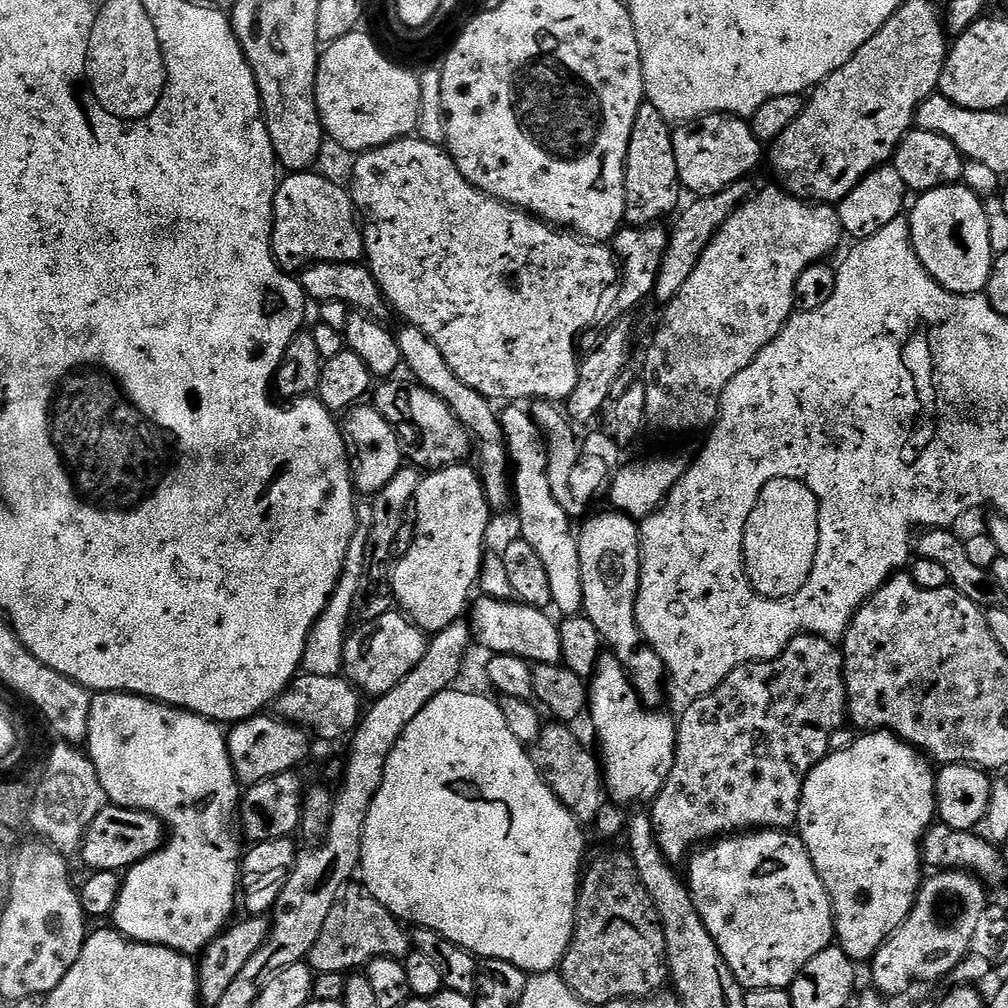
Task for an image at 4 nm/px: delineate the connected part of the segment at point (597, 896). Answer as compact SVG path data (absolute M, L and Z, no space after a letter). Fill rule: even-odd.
M627 851L608 852L587 865L580 881L580 897L576 903L576 929L559 971L570 986L589 1006L606 1006L615 1000L630 1000L655 996L670 980L668 943L660 915L646 890L631 855Z

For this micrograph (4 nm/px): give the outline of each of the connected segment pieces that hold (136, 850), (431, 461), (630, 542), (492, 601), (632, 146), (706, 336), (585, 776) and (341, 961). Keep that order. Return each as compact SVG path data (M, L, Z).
M106 806L90 822L90 826L84 835L84 842L78 849L78 856L84 859L85 869L101 872L123 873L142 862L150 854L154 854L166 843L166 825L154 814L143 812L137 808L117 808Z
M388 378L377 383L374 388L374 406L386 418L400 440L405 457L421 470L449 468L452 464L463 464L469 458L468 451L473 451L474 440L468 431L458 422L450 406L430 390L419 384L409 383L409 388L400 388L399 379Z
M615 510L592 517L579 529L580 577L583 586L583 613L598 627L600 636L613 655L628 671L628 676L645 705L659 707L664 696L667 672L662 658L643 643L636 621L637 594L640 591L640 527L630 516Z
M480 596L470 608L470 627L475 643L486 646L493 654L514 655L527 660L533 666L556 666L562 661L562 638L559 623L548 617L543 608L535 608L529 604L521 604L519 600L499 600L489 596Z
M644 103L634 118L634 130L630 130L624 167L624 219L631 227L647 228L659 225L663 216L671 217L681 207L682 185L678 178L678 158L674 158L673 131L673 125L662 114L658 114L656 107L650 103Z
M779 186L764 188L759 192L760 189L749 196L740 207L730 214L730 218L726 218L724 225L716 231L710 246L706 246L698 266L694 266L694 274L690 274L686 286L682 286L682 290L673 300L667 301L665 308L668 309L665 310L664 317L660 320L660 329L652 336L652 345L648 348L648 357L644 360L642 383L646 390L646 421L651 427L653 424L660 432L702 431L701 433L703 433L705 430L711 429L716 422L716 415L720 412L722 393L726 390L726 386L730 386L731 380L738 374L742 374L742 370L746 370L746 366L750 366L750 362L754 362L754 358L758 358L760 351L783 330L785 322L794 315L796 283L802 270L806 270L812 264L827 261L828 255L840 244L840 236L842 237L840 214L833 205L802 200Z
M564 722L549 723L540 732L530 755L540 771L540 777L548 783L553 794L581 822L589 822L601 815L606 807L606 785L602 775L602 764L597 753L592 752L571 732Z
M349 882L338 894L334 902L334 910L330 910L330 915L326 917L325 924L322 925L322 934L318 934L318 942L310 950L307 963L312 965L312 971L318 972L343 972L345 974L355 973L357 970L367 968L368 963L374 958L394 958L403 960L409 952L413 951L414 945L409 932L401 921L397 920L370 890L360 882Z

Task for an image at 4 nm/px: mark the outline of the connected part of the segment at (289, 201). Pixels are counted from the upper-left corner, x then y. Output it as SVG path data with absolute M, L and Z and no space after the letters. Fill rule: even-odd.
M316 170L294 172L285 177L277 183L272 203L272 253L280 267L296 274L310 264L363 261L364 232L349 189L327 181Z

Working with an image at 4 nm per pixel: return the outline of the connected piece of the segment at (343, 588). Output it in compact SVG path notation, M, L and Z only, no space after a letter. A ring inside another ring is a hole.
M357 507L356 522L356 533L344 563L344 573L340 576L340 584L336 588L336 593L330 598L326 610L322 610L318 622L312 627L312 633L308 639L302 668L309 676L339 676L344 667L344 641L348 638L350 625L354 620L354 594L358 594L358 586L362 582L362 574L364 573L368 528L372 525L371 507Z

